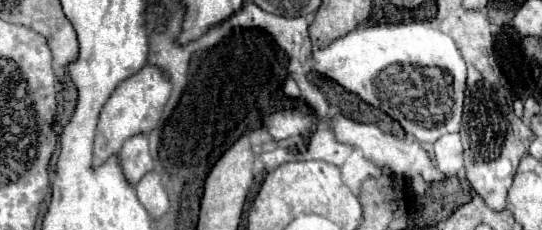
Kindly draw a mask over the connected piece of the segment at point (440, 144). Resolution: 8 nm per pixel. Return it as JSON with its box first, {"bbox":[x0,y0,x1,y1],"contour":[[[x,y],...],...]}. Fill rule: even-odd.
{"bbox":[434,134,464,176],"contour":[[[446,134],[434,142],[434,160],[446,176],[454,176],[464,166],[464,148],[460,134]]]}

